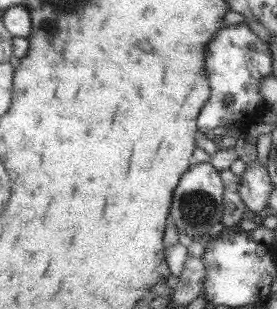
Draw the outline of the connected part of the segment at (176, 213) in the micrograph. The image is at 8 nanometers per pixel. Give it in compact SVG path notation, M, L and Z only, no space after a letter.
M209 162L192 163L178 180L176 188L172 191L172 198L168 209L167 220L176 228L178 234L184 234L192 239L186 248L186 258L200 257L203 253L205 240L220 229L223 215L224 185L217 171Z

